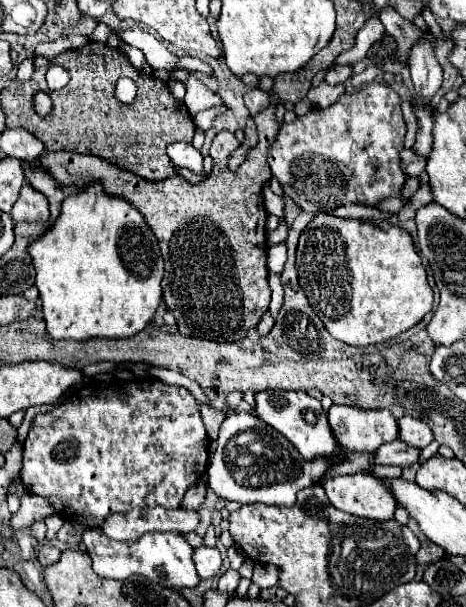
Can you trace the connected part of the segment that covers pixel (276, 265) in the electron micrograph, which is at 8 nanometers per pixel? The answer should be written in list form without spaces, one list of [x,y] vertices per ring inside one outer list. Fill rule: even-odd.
[[[284,243],[272,245],[268,249],[268,269],[274,273],[280,273],[284,267],[284,261],[286,261],[286,245]]]

